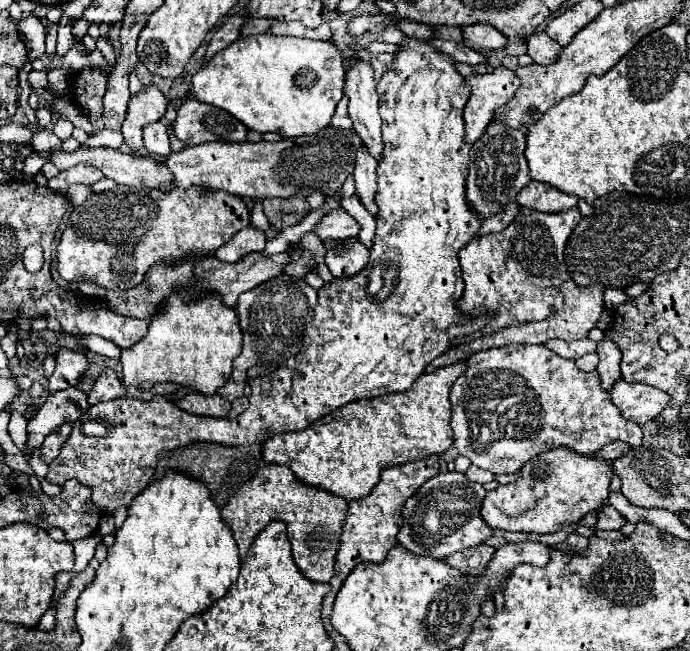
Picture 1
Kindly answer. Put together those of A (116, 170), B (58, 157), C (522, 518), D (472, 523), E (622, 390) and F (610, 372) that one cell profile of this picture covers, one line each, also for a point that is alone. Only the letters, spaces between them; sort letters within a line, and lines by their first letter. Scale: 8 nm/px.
A B
C
D
E
F

